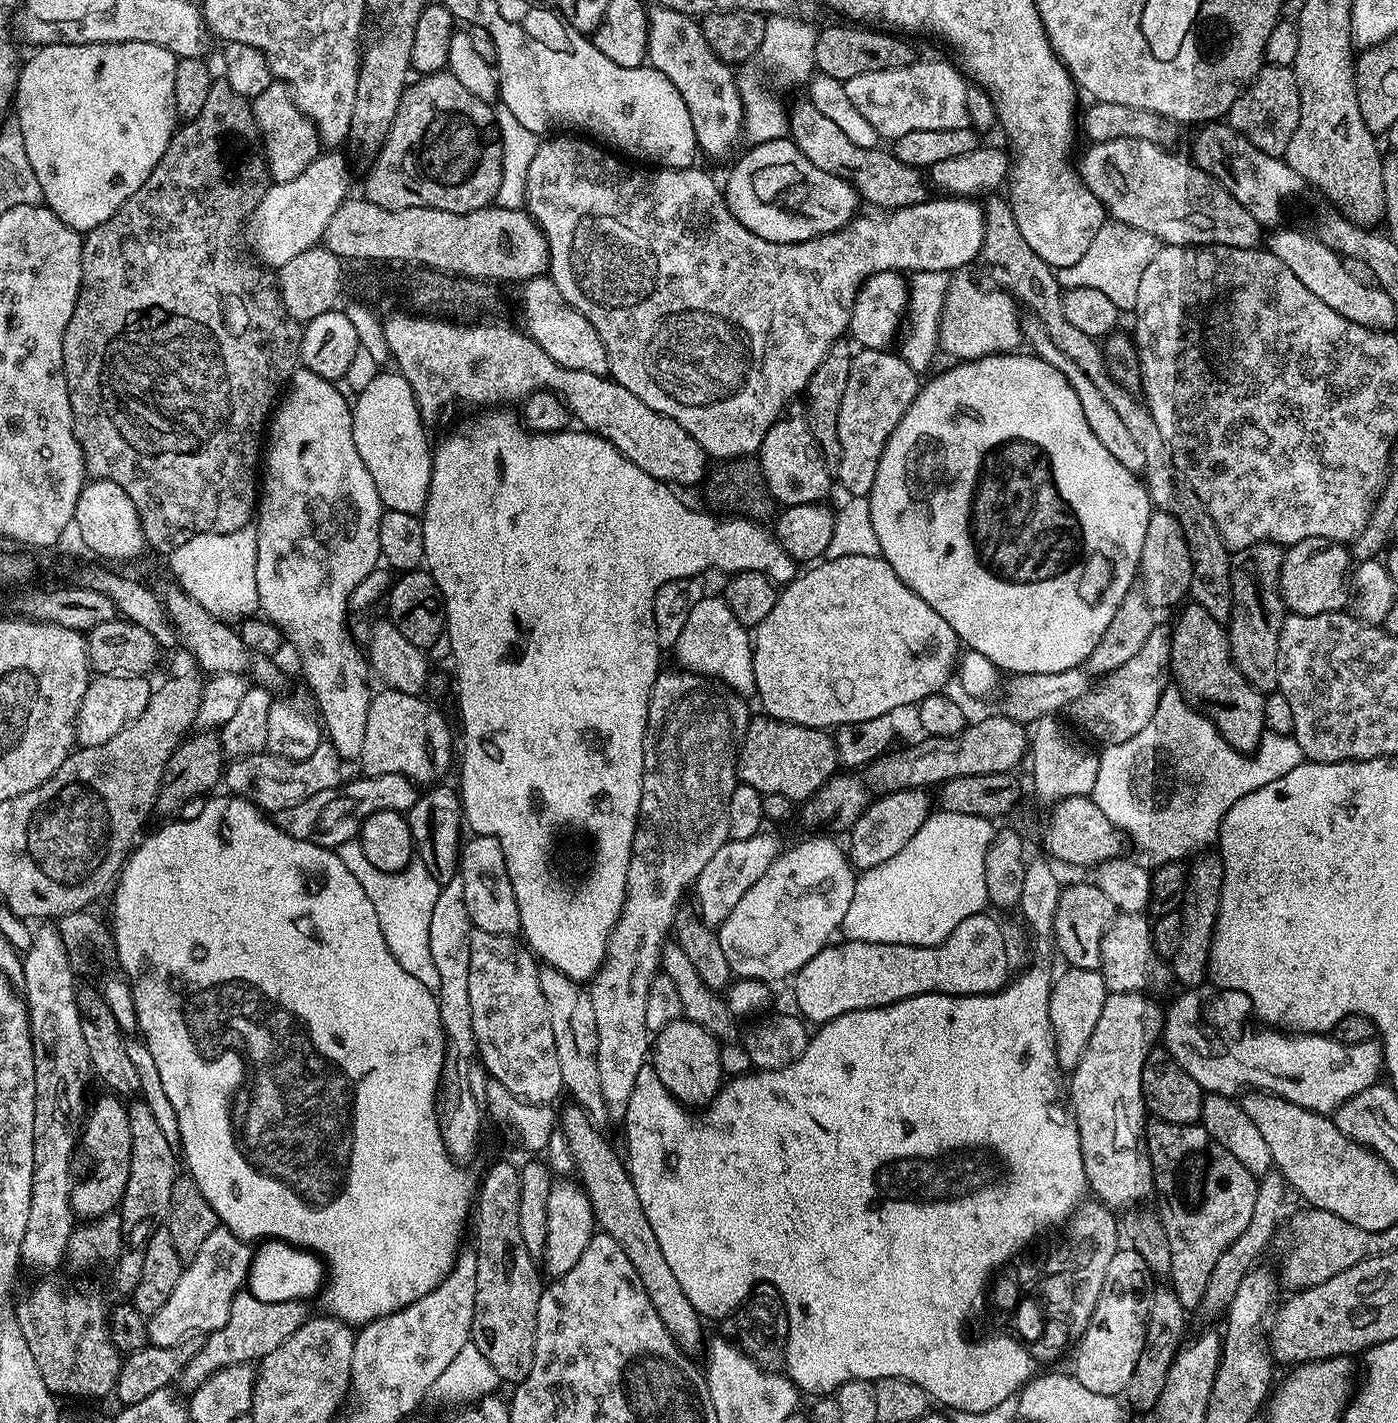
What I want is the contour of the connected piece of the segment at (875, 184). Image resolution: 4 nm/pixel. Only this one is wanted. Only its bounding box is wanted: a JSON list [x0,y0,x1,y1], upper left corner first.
[786,98,922,210]

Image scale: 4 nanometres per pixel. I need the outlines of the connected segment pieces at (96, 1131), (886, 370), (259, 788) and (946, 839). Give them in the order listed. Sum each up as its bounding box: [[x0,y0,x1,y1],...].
[[72,1094,130,1222],[834,348,921,497],[222,742,342,814],[842,811,992,946]]

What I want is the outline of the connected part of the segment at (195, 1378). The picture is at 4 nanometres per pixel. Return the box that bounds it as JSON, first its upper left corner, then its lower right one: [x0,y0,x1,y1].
[178,1290,310,1394]

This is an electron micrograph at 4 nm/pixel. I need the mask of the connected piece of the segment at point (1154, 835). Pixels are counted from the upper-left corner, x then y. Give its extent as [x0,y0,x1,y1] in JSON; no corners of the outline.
[1090,686,1305,866]

